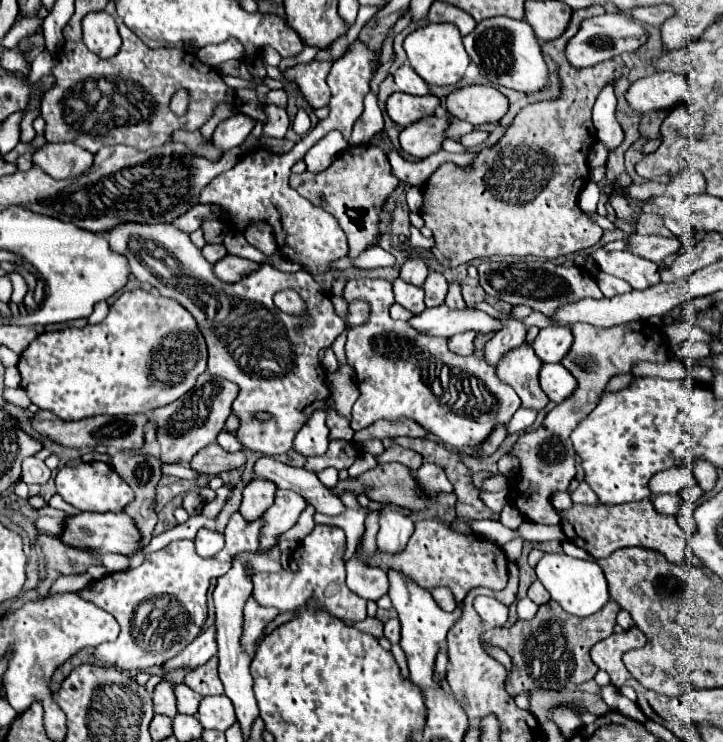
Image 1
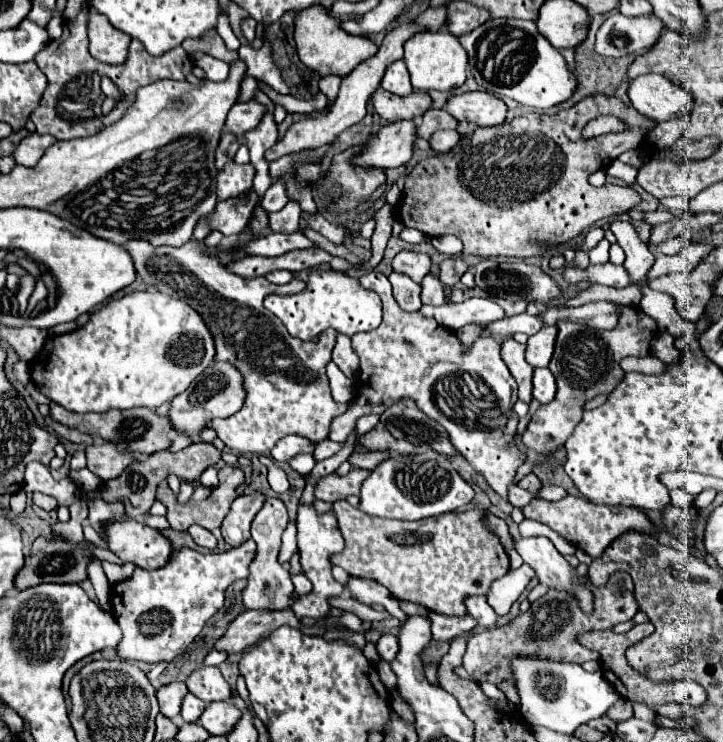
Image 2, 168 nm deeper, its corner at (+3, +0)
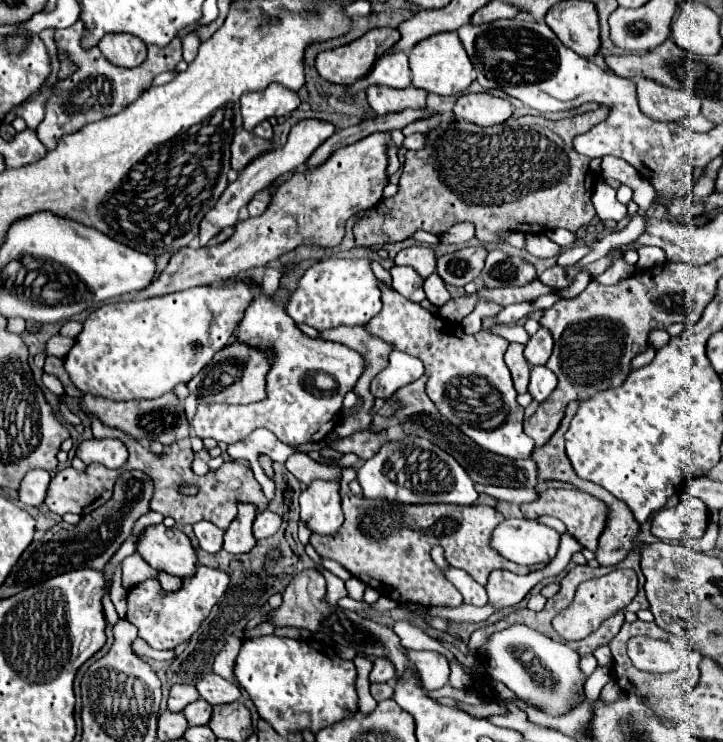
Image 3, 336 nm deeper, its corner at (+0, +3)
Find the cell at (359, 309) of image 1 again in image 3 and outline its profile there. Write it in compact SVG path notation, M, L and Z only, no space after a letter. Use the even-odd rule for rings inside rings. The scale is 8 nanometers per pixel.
M324 259L314 263L302 279L288 303L288 315L298 323L306 323L314 329L332 329L340 325L366 325L380 313L382 301L376 287L378 279L370 269L368 259Z

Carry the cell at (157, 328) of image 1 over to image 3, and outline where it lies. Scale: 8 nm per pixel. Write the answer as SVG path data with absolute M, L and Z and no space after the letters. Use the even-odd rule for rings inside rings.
M242 277L228 281L222 287L192 287L172 295L106 303L92 311L84 321L82 333L76 337L72 349L64 357L64 369L70 381L82 393L104 397L110 401L132 401L132 399L158 399L164 393L174 391L176 385L188 383L196 377L216 355L224 349L236 333L242 319L244 307L252 301L252 293Z

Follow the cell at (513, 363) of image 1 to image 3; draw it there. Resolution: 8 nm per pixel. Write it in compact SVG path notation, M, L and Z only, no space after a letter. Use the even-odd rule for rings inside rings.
M510 343L506 351L506 365L512 373L512 381L518 393L528 393L528 381L530 381L530 363L524 359L524 345L522 343Z

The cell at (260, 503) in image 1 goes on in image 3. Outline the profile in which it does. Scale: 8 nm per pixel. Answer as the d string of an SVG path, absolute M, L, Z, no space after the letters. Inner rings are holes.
M240 503L238 505L238 515L230 523L230 527L224 533L224 549L228 553L248 553L256 539L252 535L252 523L256 517L256 505L252 503Z

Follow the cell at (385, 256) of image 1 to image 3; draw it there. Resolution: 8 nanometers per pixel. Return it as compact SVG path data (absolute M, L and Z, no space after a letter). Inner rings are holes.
M270 267L270 269L266 271L261 281L261 286L266 295L274 295L278 290L278 287L280 287L280 277L282 277L282 271L276 269L276 267Z

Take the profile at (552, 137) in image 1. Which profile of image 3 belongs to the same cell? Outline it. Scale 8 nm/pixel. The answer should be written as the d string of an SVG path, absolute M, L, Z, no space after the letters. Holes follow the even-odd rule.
M598 107L594 111L588 111L588 113L582 113L582 115L574 115L574 117L568 117L568 119L560 119L560 121L552 121L552 119L546 119L546 117L540 117L540 115L538 117L524 115L524 117L510 117L502 125L492 125L492 127L480 127L480 125L474 125L474 123L468 123L468 121L460 121L460 119L450 123L450 119L444 119L438 129L432 129L428 133L428 145L424 149L406 153L404 173L402 173L402 179L400 179L400 185L398 185L398 193L394 197L390 197L390 199L378 201L378 205L374 207L374 213L368 219L360 219L362 213L358 213L358 221L354 225L356 245L358 247L368 247L368 245L376 245L376 243L402 241L402 239L408 239L416 229L424 229L424 231L434 233L434 235L442 235L456 223L472 223L476 227L476 239L480 243L492 243L492 245L504 243L502 235L504 233L512 233L512 231L546 233L548 229L556 229L556 227L564 227L568 231L578 231L582 225L588 225L596 217L596 209L594 209L590 197L592 197L596 179L600 179L600 163L602 163L602 159L588 159L588 157L576 153L574 147L572 147L572 139L576 135L580 135L580 133L586 133L590 127L594 127L600 121L604 121L608 115L610 115L608 107Z

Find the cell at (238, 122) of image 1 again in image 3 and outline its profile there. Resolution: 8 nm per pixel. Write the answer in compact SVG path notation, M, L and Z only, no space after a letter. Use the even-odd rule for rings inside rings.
M272 83L262 91L252 91L242 95L242 119L244 129L252 131L258 123L270 117L282 117L294 111L300 105L300 99L294 91Z

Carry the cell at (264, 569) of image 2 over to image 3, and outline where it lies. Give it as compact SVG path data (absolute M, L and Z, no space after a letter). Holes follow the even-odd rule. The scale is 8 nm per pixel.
M270 509L262 511L256 515L256 521L254 521L254 537L270 537L274 535L282 525L282 517Z

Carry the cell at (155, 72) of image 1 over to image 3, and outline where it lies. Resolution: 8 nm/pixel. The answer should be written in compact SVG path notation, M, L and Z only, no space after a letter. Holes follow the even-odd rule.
M78 19L72 27L58 29L54 35L58 49L66 55L66 59L70 63L76 65L76 71L70 77L60 79L54 85L50 99L44 105L46 115L36 131L40 135L40 141L48 149L54 149L62 135L76 133L88 123L94 123L94 121L100 121L100 119L106 119L110 115L124 111L146 87L152 85L156 75L174 69L182 61L182 39L176 37L176 39L172 39L172 43L168 47L162 47L162 49L148 45L148 57L144 59L142 65L132 67L132 69L122 69L122 67L108 63L108 59L104 59L104 55L100 53L98 47L84 49L82 47L84 33L86 33L86 25L82 19Z

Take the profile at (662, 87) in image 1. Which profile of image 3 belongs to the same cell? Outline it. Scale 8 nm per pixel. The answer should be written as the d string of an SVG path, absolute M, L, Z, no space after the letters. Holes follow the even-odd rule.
M640 77L636 85L638 105L642 113L654 121L680 121L684 117L700 113L700 99L686 91L670 89L646 77Z

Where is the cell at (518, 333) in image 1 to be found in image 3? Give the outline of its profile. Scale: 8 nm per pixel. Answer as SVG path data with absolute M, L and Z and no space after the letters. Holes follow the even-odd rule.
M540 327L532 337L530 341L526 343L526 349L524 349L524 357L530 365L546 365L546 361L550 359L552 355L552 333L548 333L546 327Z

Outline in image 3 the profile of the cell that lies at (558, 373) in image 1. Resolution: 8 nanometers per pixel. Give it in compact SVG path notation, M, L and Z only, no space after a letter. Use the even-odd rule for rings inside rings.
M544 365L532 367L528 393L530 393L538 403L542 403L554 389L556 389L556 375L554 375L548 367L544 367Z

